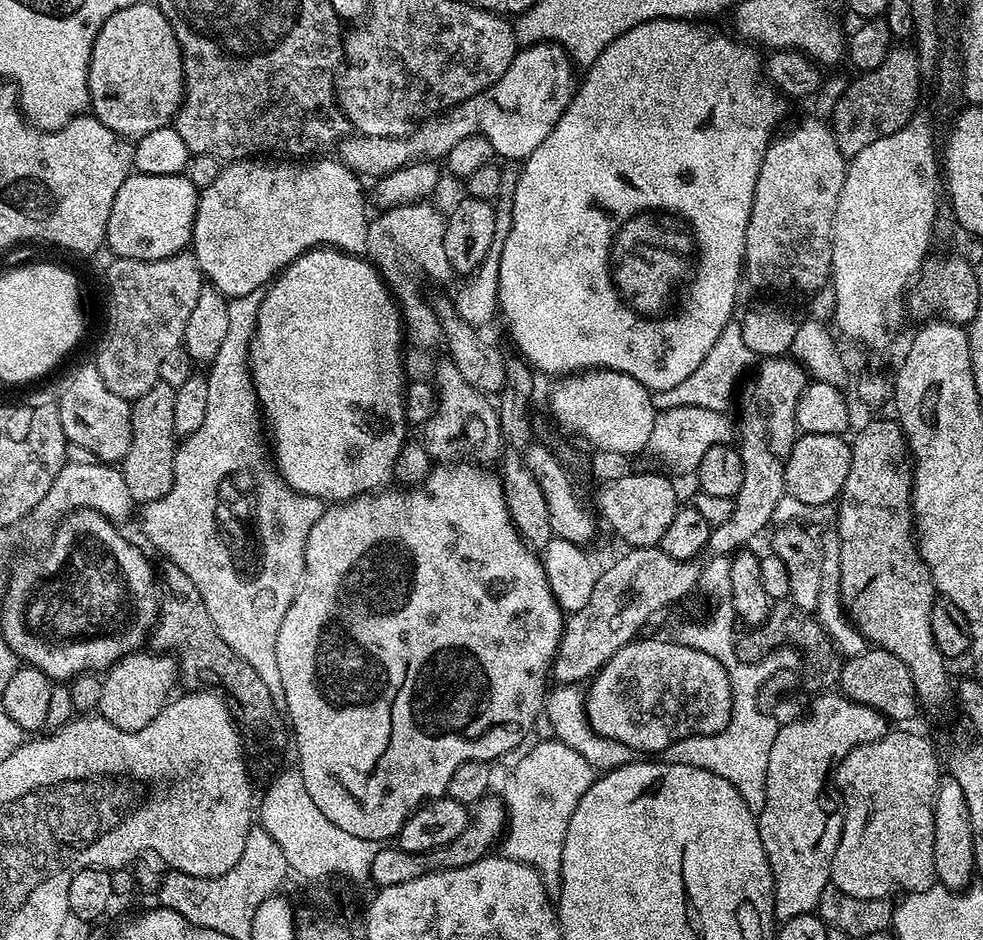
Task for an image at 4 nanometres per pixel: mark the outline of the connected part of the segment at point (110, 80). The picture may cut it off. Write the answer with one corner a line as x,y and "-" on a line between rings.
134,2
110,16
99,30
88,63
92,114
130,142
169,125
184,94
180,47
159,5

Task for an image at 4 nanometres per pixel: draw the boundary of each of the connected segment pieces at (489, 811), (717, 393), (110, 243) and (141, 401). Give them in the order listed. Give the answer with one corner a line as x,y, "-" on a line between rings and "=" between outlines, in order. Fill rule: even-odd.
494,794
481,797
471,809
466,830
462,830
462,834
458,834
454,842
446,842
446,846
437,846
434,850
422,850
421,852
407,852
398,846
393,847
391,883
410,882
414,878
422,878
431,872
445,872
478,862
495,849
492,848
495,844
497,847
501,843
507,823
508,810
504,806
503,799
=
729,322
718,334
714,346
710,348
710,353
685,381
680,382
678,386
671,387
670,390
664,390
660,393
652,393
651,405
656,411
674,409
675,406
700,406
703,409
714,410
715,412
724,412
732,400
732,387
736,384
736,379
744,372
744,367
748,363
753,363
754,357
750,350
746,350
746,342
742,342
742,330
739,323
=
134,172
114,198
105,243
119,259
154,261
185,251
192,241
199,191
187,175
=
161,382
150,386
150,390
132,404
132,437
130,450
126,450
122,461
122,471
127,489
141,505
162,499
174,482
174,458
178,447
174,428
175,398
176,388

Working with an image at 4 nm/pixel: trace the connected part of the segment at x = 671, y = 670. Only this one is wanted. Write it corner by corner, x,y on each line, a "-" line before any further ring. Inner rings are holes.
635,638
592,676
586,688
584,705
590,726
614,742
631,748
636,754
663,754
671,744
691,736
709,736
720,732
732,721
734,687
729,669
718,658
702,654
690,646
668,640
642,640

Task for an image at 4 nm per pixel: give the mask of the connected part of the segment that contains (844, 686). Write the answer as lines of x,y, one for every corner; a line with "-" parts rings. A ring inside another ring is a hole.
875,646
860,652
857,656
845,659
841,665
839,689
848,699
858,702
862,706
870,706
878,710
889,721
908,720
918,709
918,699
915,692
914,680
911,672
906,668
906,662
894,654

